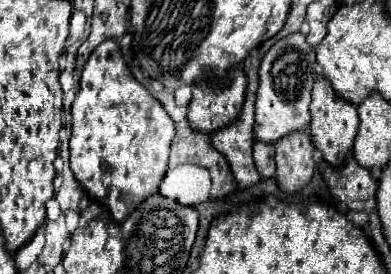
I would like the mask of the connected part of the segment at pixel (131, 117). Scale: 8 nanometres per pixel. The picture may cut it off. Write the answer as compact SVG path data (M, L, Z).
M105 39L89 55L79 81L79 91L71 105L73 113L73 135L69 141L71 151L71 171L91 199L99 199L109 207L115 219L125 219L135 211L141 199L159 191L159 181L167 171L169 147L175 135L175 125L169 119L165 107L131 75L117 39Z

